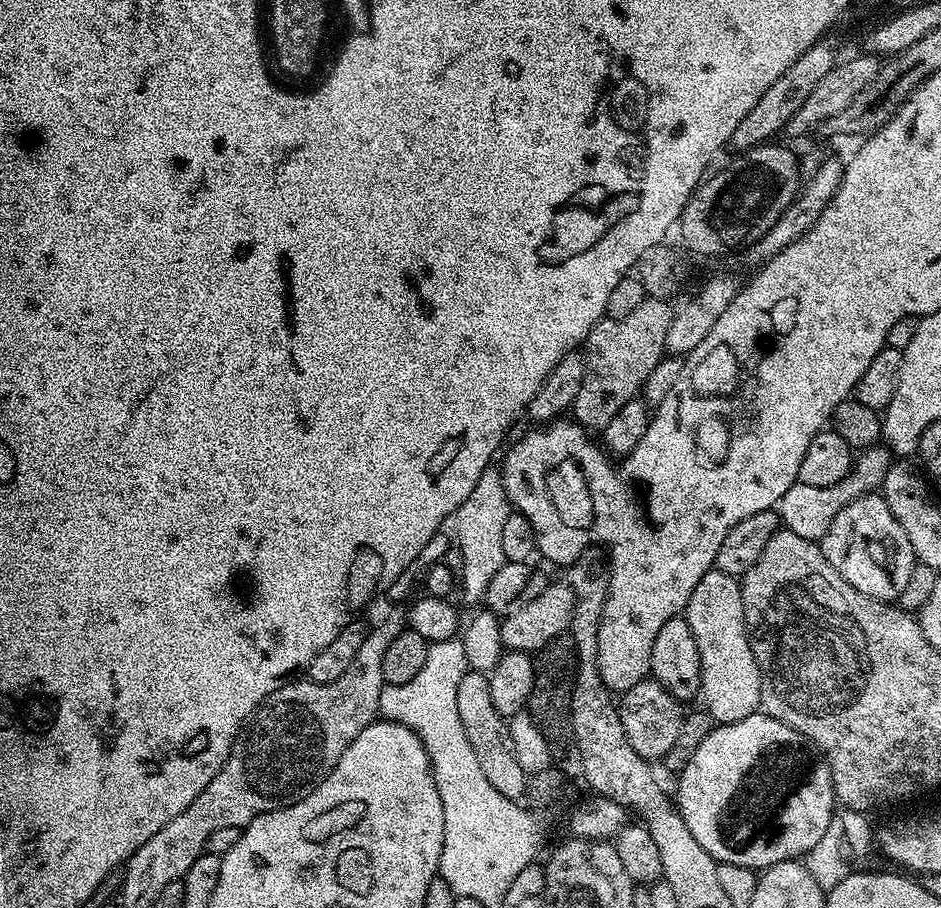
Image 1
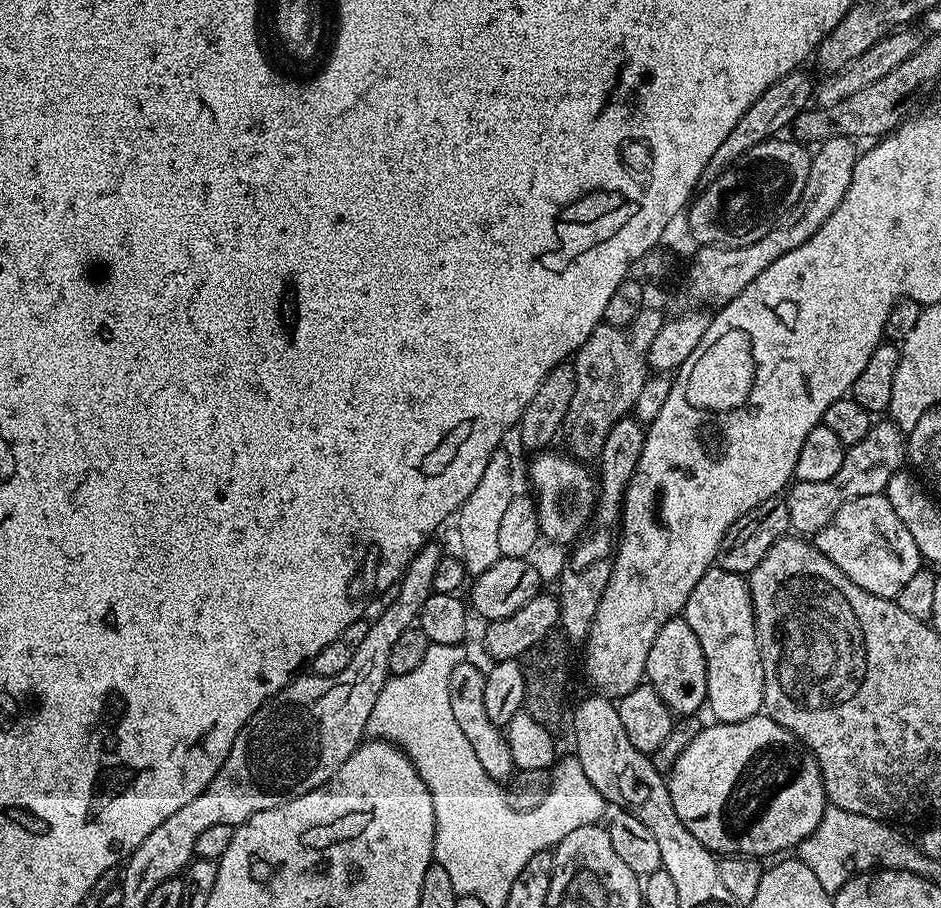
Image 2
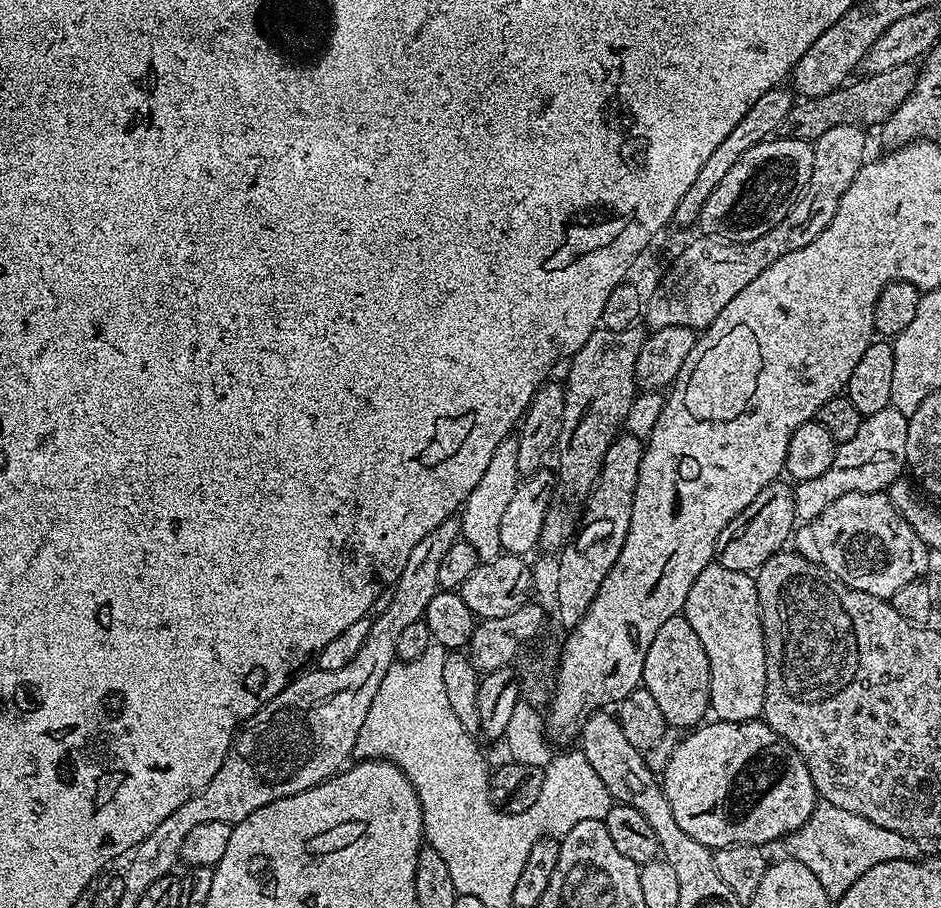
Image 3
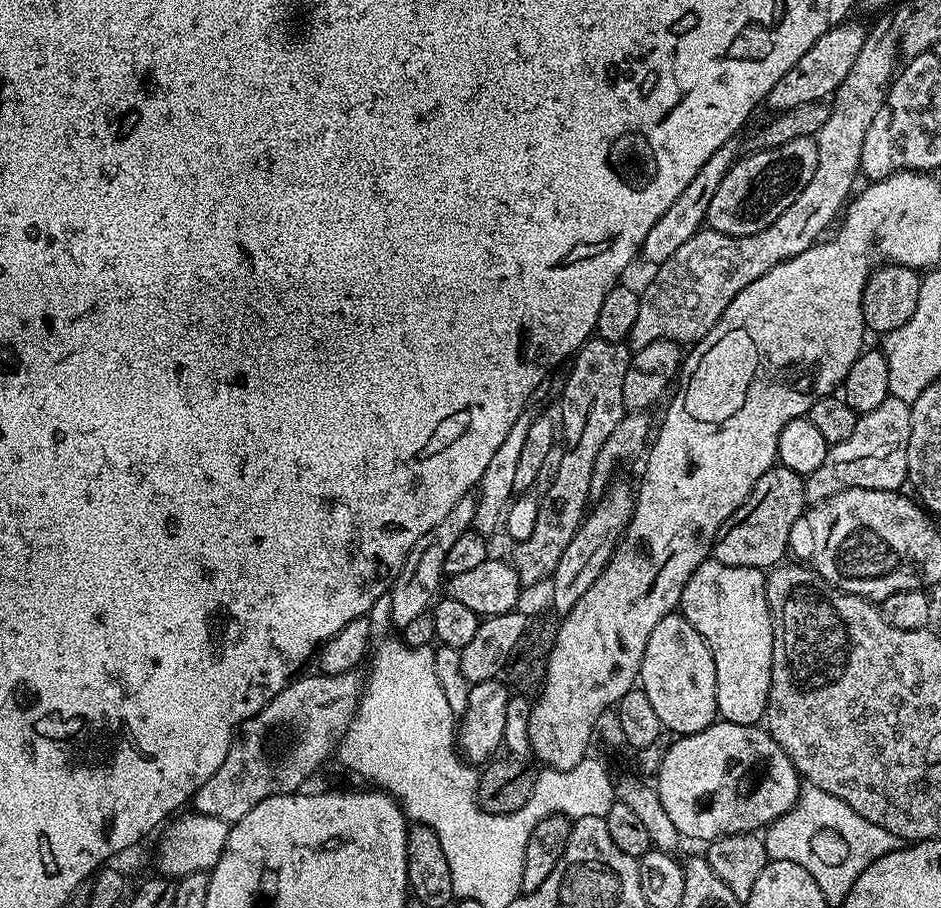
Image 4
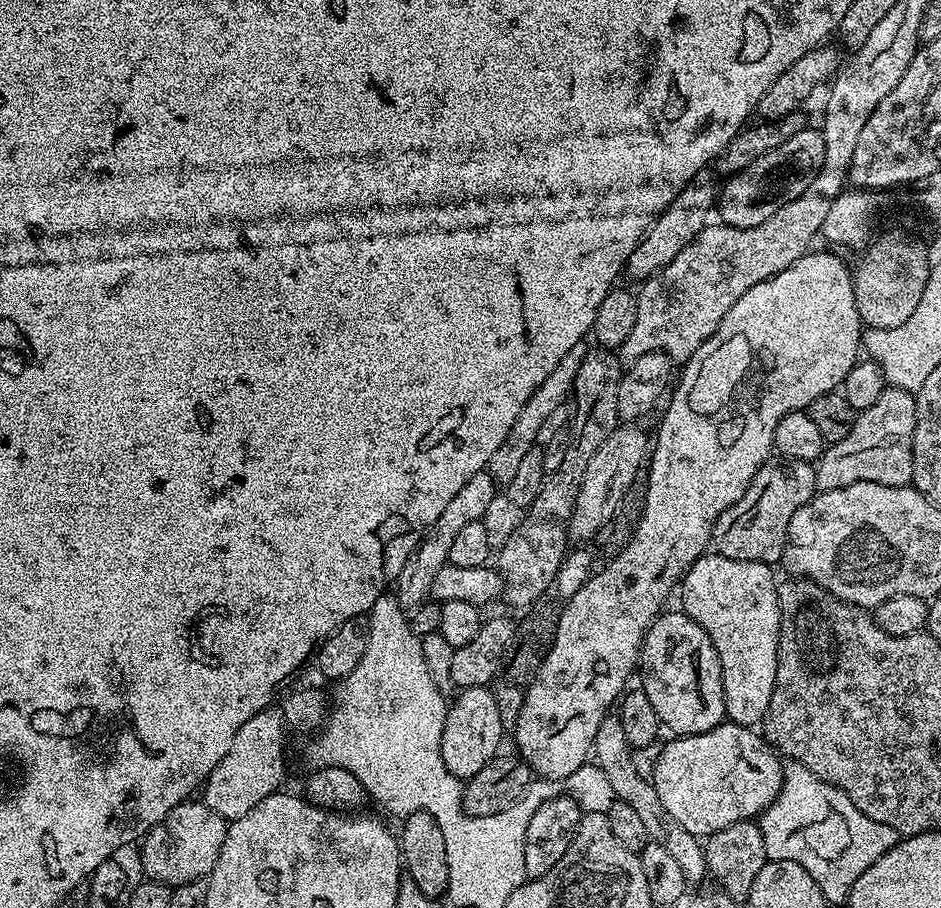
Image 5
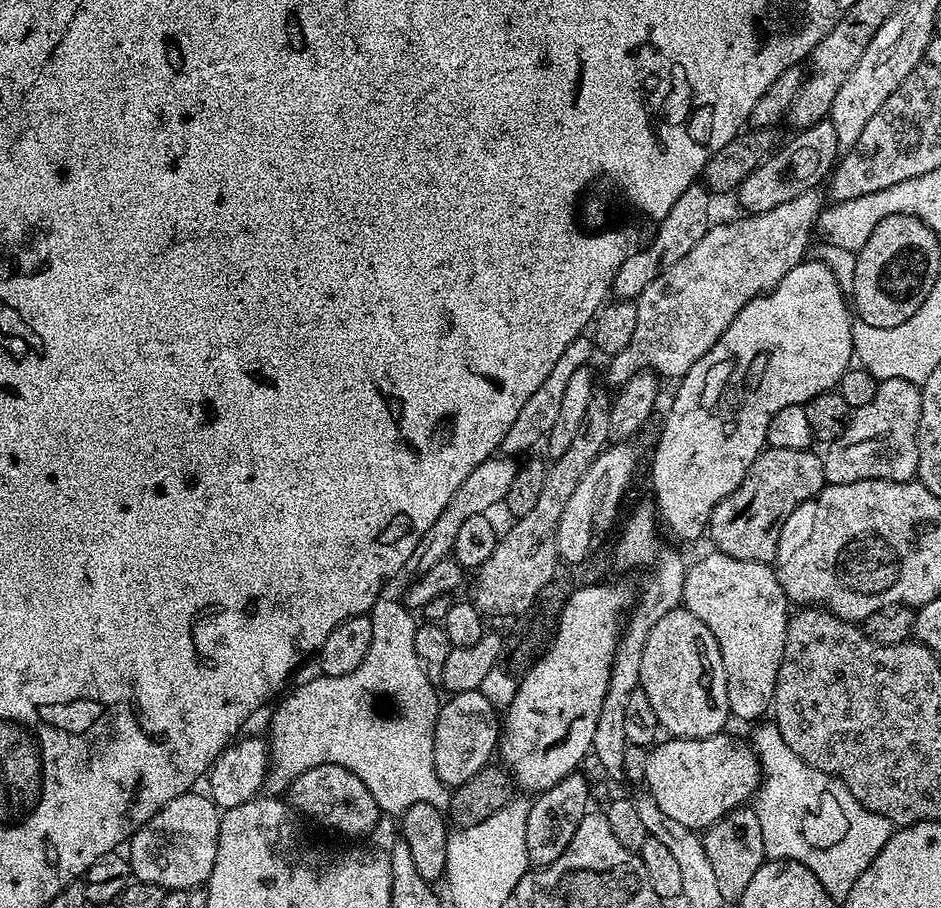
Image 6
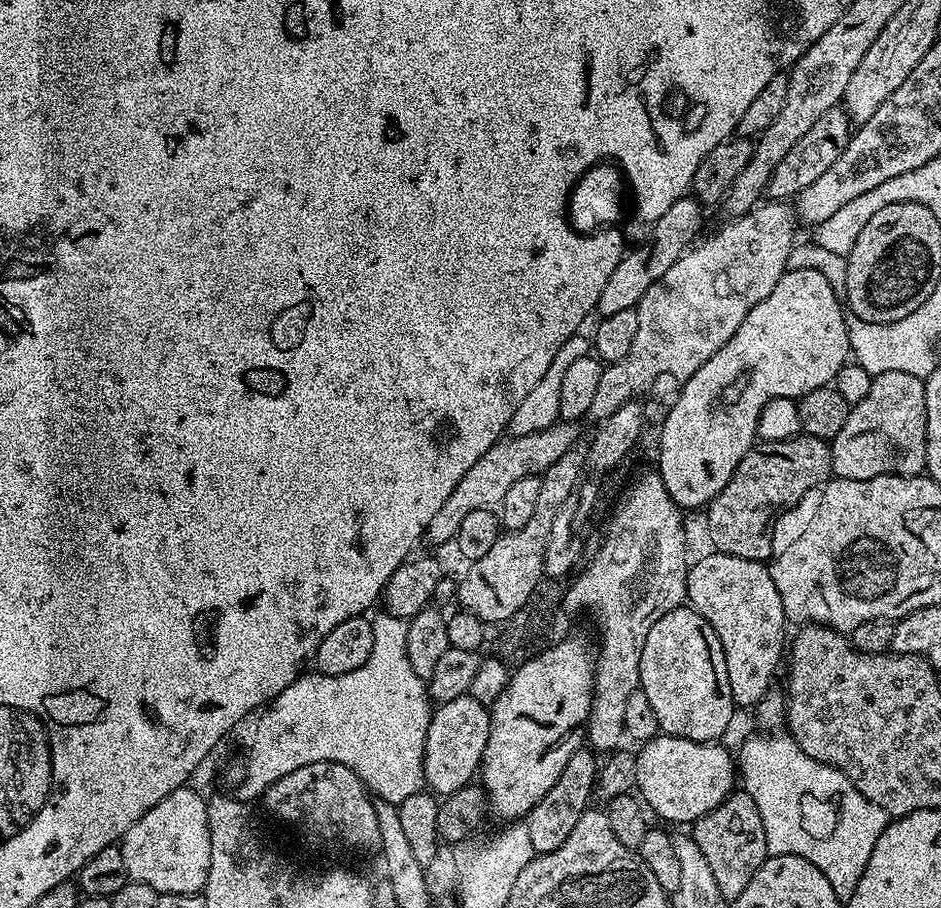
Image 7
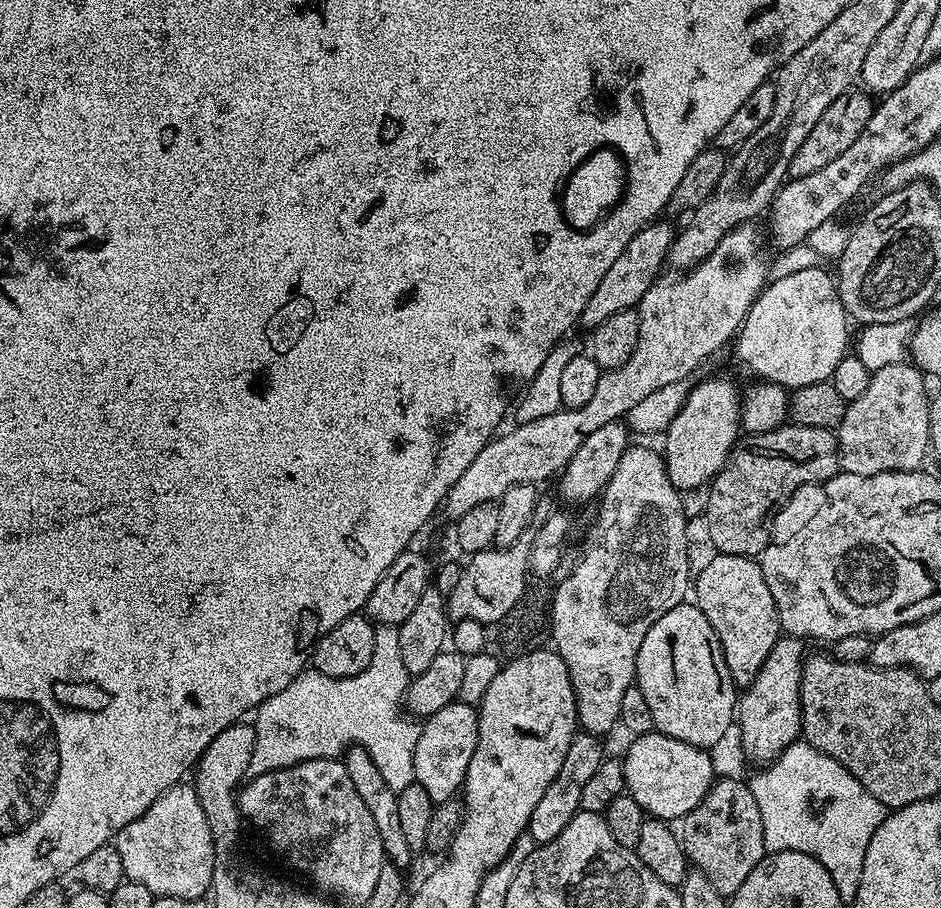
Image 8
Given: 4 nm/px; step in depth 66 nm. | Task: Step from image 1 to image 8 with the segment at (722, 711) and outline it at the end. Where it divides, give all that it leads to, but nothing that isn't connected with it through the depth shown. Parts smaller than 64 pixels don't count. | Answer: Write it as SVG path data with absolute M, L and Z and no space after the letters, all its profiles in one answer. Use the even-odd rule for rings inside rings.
M716 554L713 560L694 576L694 603L706 614L706 622L714 626L714 634L718 634L718 642L722 646L722 654L726 658L726 670L730 670L730 678L737 689L743 690L751 686L760 663L774 650L777 640L782 635L778 610L774 606L774 597L770 595L770 586L766 586L766 578L762 578L759 563L750 556L734 554Z

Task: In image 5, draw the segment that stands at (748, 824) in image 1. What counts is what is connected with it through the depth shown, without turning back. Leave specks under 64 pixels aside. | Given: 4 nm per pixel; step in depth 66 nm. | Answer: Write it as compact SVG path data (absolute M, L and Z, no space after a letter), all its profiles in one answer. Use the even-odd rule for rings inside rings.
M725 722L706 734L672 738L661 747L650 777L662 806L699 838L726 830L734 822L755 821L778 798L784 781L777 749L761 736L751 727Z

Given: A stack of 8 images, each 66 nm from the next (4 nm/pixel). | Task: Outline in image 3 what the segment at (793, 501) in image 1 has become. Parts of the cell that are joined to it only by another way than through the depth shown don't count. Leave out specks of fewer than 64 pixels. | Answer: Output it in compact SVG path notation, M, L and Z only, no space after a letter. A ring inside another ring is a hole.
M891 406L878 410L878 414L863 417L858 434L850 442L839 445L834 462L818 478L801 480L793 487L794 510L797 521L811 522L818 519L830 502L838 502L842 494L855 492L884 492L891 484L901 479L906 472L906 434L908 417Z

